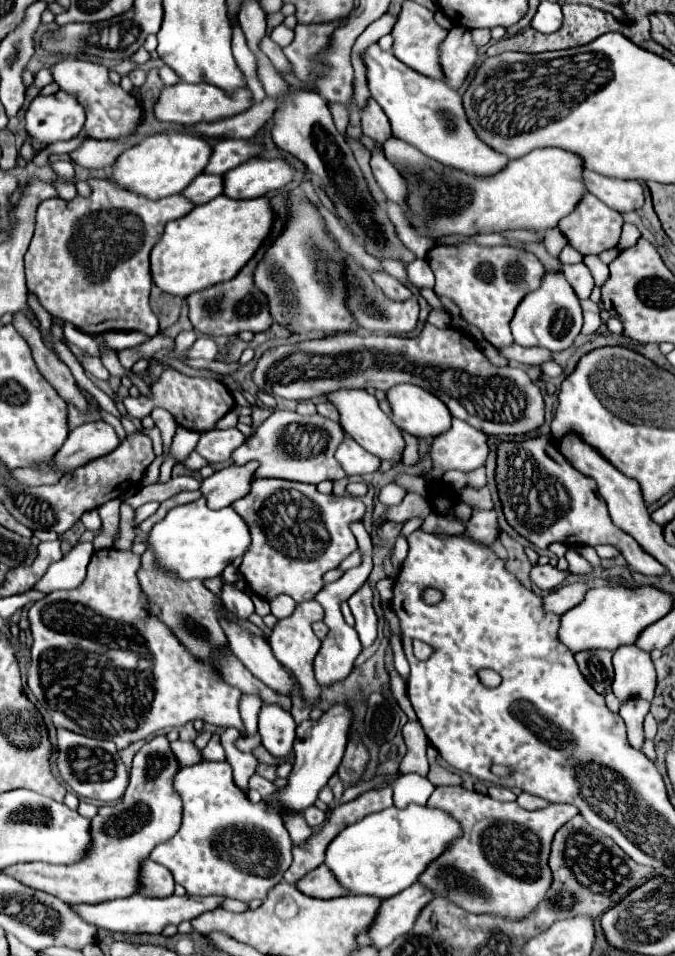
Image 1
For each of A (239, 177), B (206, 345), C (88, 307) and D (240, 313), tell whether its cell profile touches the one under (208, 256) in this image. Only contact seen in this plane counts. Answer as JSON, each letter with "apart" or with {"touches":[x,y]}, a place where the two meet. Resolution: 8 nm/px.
{"A":{"touches":[243,199]},"B":"apart","C":{"touches":[160,238]},"D":{"touches":[223,281]}}

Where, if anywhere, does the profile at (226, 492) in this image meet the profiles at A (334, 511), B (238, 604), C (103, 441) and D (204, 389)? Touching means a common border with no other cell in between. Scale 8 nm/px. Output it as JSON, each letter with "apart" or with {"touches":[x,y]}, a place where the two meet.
{"A":{"touches":[246,494]},"B":"apart","C":"apart","D":"apart"}

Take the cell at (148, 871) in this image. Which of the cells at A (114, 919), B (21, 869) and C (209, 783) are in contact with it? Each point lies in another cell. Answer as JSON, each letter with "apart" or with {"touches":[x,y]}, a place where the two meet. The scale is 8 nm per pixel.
{"A":{"touches":[155,896]},"B":{"touches":[139,874]},"C":{"touches":[167,868]}}

